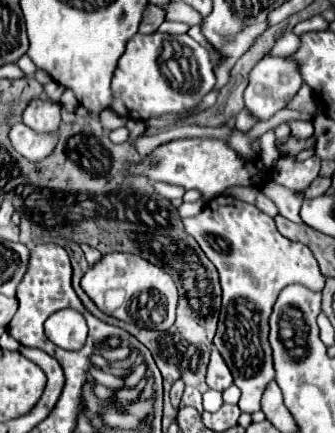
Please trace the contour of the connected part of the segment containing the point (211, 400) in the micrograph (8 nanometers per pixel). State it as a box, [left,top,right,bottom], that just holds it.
[203,390,223,412]

